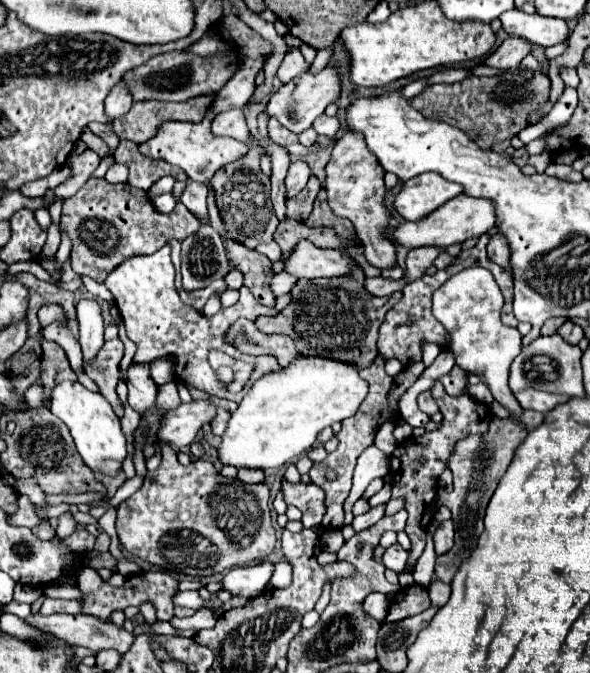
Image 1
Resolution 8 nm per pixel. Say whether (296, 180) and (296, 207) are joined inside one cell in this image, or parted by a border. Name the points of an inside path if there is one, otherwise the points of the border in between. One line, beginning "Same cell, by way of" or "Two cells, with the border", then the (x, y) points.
Two cells, with the border (285, 199), (291, 199), (298, 196), (298, 194), (306, 187), (308, 180), (311, 178), (311, 175)

